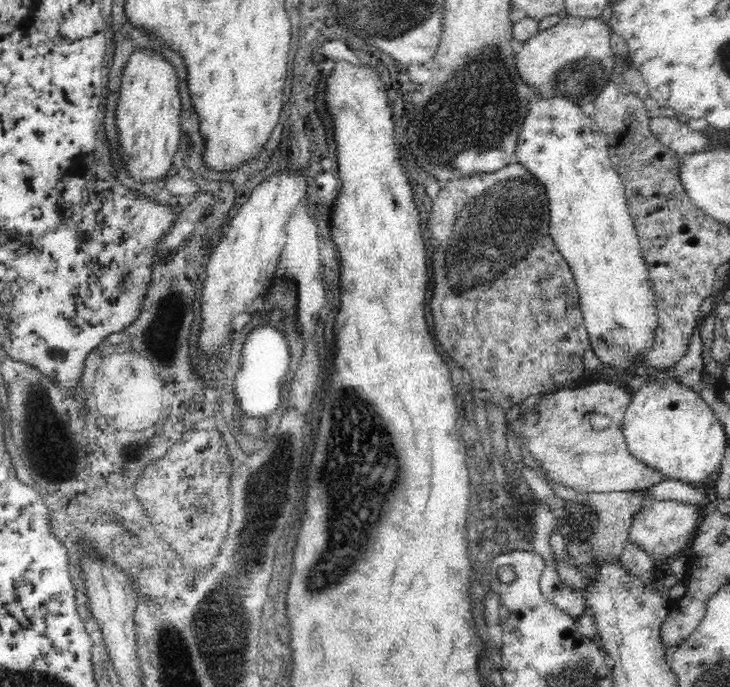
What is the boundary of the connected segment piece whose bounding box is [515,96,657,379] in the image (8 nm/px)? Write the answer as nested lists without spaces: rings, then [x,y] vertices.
[[[561,96],[538,98],[538,100],[532,100],[527,106],[527,112],[525,119],[521,124],[521,129],[518,135],[518,144],[515,148],[515,160],[520,163],[524,168],[527,168],[528,172],[531,172],[537,179],[537,181],[545,188],[547,196],[547,208],[550,215],[550,234],[558,246],[558,250],[564,255],[566,263],[570,265],[572,269],[572,275],[574,275],[574,282],[578,289],[580,298],[580,310],[582,310],[582,316],[584,320],[584,326],[588,331],[590,337],[590,346],[596,353],[596,358],[600,359],[600,363],[603,363],[606,368],[614,368],[618,375],[626,379],[631,375],[631,366],[637,363],[635,359],[637,357],[638,349],[640,351],[644,347],[650,347],[653,343],[654,328],[657,327],[657,311],[654,311],[654,290],[653,284],[646,284],[646,272],[642,272],[642,260],[638,260],[639,248],[638,235],[634,236],[635,228],[632,225],[632,220],[629,211],[627,210],[627,200],[625,197],[625,191],[623,188],[623,182],[620,175],[613,167],[610,158],[610,147],[606,140],[605,134],[599,129],[599,126],[595,123],[595,120],[590,115],[584,114],[580,110],[580,106],[576,106],[570,99]]]

